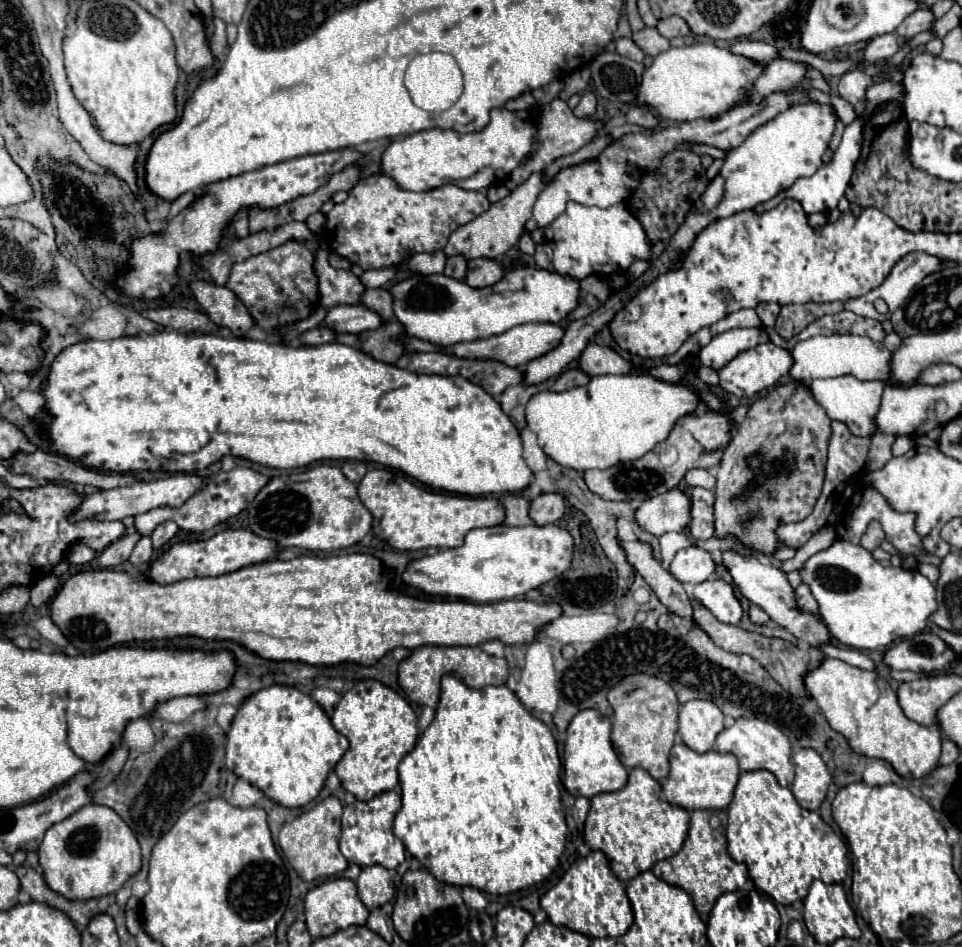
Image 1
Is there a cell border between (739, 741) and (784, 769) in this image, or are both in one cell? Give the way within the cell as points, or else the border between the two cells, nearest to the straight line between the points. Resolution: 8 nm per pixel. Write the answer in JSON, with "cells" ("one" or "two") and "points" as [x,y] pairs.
{"cells":"one","points":[[753,753],[776,753]]}

